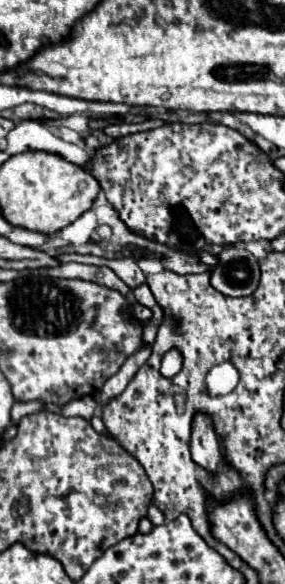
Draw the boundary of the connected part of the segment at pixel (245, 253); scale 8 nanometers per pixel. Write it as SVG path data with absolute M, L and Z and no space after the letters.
M223 246L219 262L211 270L211 286L223 296L251 296L259 286L261 268L257 258L243 246Z

